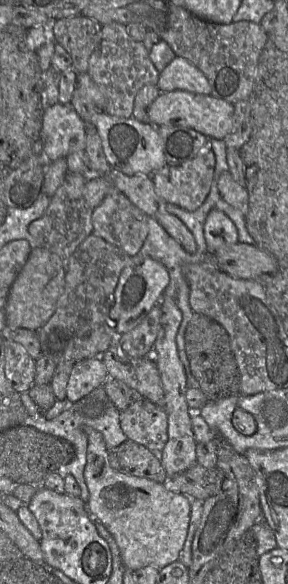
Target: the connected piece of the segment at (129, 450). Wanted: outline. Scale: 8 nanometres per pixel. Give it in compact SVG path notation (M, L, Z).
M129 440L110 452L117 455L121 471L124 473L160 484L168 484L168 476L158 453Z

